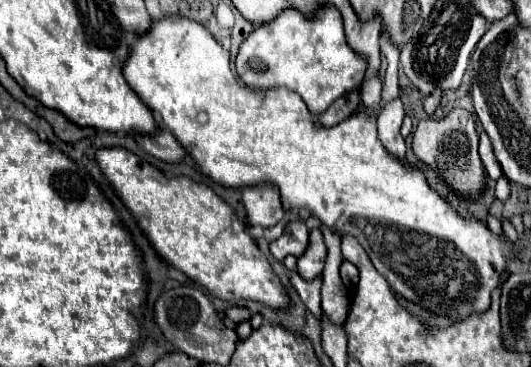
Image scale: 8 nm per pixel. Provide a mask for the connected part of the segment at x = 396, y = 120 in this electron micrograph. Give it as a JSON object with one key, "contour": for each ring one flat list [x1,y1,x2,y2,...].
{"contour":[[400,99,390,101,382,109,382,113,378,115,378,119,376,119,380,143,384,145,384,149,392,157,396,157,400,161,404,161,404,153,406,153,406,145,404,145,404,139,400,135,402,119,404,119,404,109,402,109,402,101]]}

